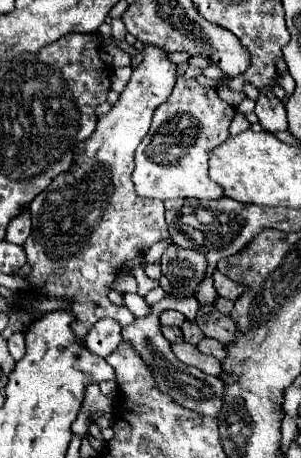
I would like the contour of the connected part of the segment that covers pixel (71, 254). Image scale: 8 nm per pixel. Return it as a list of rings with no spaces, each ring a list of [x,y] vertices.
[[[148,45],[144,49],[144,61],[134,69],[126,89],[120,93],[120,99],[114,103],[108,115],[98,119],[96,131],[78,145],[74,153],[74,163],[68,171],[58,175],[46,191],[42,191],[34,201],[28,205],[32,213],[32,233],[24,243],[24,251],[30,265],[30,275],[24,279],[30,287],[36,287],[36,291],[28,291],[26,299],[68,299],[70,307],[68,311],[74,315],[72,321],[72,333],[78,341],[82,341],[94,323],[98,323],[104,317],[116,319],[120,327],[128,327],[136,321],[134,313],[128,307],[118,307],[110,303],[108,293],[112,289],[112,283],[118,277],[118,267],[126,265],[128,261],[136,259],[140,251],[148,251],[156,241],[162,237],[168,239],[168,227],[164,221],[164,203],[158,199],[144,199],[138,197],[132,181],[134,173],[134,153],[144,139],[144,135],[150,129],[152,113],[160,103],[168,99],[172,93],[172,87],[176,83],[176,65],[168,61],[166,51],[154,45]]]

